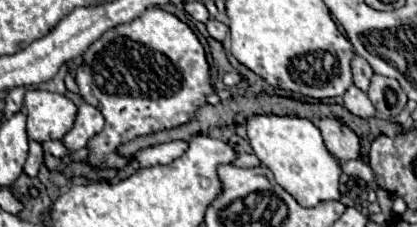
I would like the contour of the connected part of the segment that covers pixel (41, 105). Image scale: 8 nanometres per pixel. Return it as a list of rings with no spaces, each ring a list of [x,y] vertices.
[[[32,89],[26,93],[24,109],[28,115],[28,137],[38,143],[62,139],[76,121],[76,105],[60,93]]]

